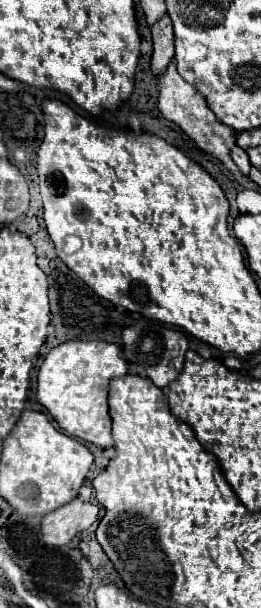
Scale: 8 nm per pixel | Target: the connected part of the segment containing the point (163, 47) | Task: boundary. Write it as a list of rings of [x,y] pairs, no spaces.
[[[168,16],[160,18],[152,26],[152,42],[154,42],[154,52],[152,52],[150,68],[154,76],[162,76],[168,64],[174,60],[174,32]]]

